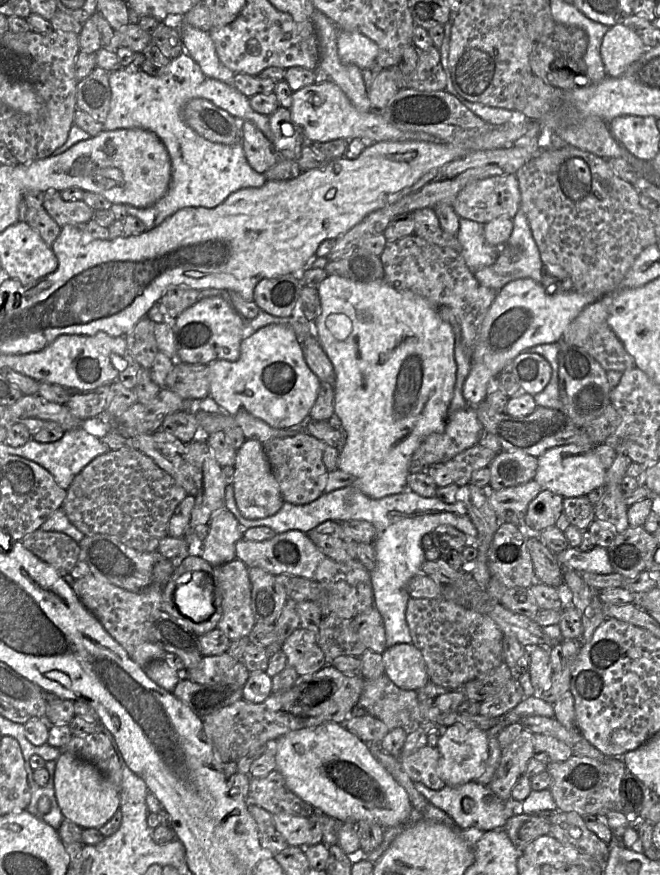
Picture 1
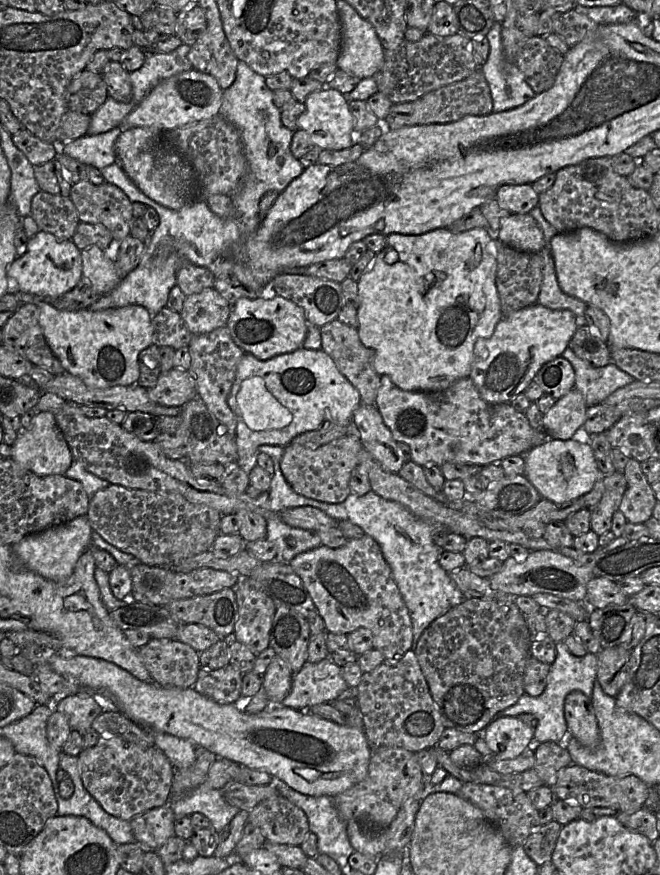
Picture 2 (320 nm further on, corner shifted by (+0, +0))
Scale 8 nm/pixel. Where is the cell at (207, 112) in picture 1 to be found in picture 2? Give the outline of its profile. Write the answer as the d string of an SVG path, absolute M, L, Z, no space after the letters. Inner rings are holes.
M194 68L169 77L156 85L118 127L149 127L169 131L211 118L222 105L223 90L216 79Z

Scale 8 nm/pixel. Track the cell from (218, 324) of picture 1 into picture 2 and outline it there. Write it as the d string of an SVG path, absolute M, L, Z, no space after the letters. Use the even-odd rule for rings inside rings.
M277 295L270 299L238 299L231 307L226 327L233 341L245 353L252 354L259 360L268 360L302 348L307 335L308 321L301 307Z

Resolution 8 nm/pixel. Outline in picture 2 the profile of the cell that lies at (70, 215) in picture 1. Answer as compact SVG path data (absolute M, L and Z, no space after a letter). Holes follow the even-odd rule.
M82 180L71 186L69 197L77 210L80 222L104 226L111 232L113 239L119 243L124 238L130 236L131 222L134 219L133 202L116 185L108 182L94 185L88 180Z

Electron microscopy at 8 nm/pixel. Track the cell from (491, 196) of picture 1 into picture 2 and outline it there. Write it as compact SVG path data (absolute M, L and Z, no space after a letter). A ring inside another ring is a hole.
M531 184L501 185L495 200L500 208L511 214L527 214L538 205L539 194Z

